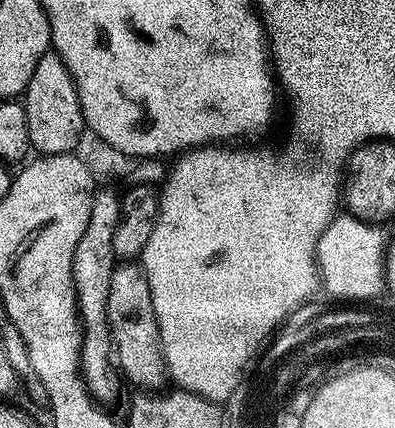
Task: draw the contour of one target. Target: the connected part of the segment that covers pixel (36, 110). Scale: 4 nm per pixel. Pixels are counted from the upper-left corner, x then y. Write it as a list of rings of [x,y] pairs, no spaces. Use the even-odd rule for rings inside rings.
[[[52,50],[45,53],[41,62],[37,62],[37,70],[33,70],[33,78],[29,78],[29,86],[21,97],[25,110],[25,118],[29,122],[29,138],[32,149],[44,156],[62,156],[76,151],[79,139],[85,133],[83,107],[77,94],[77,85],[67,69],[67,63]]]

